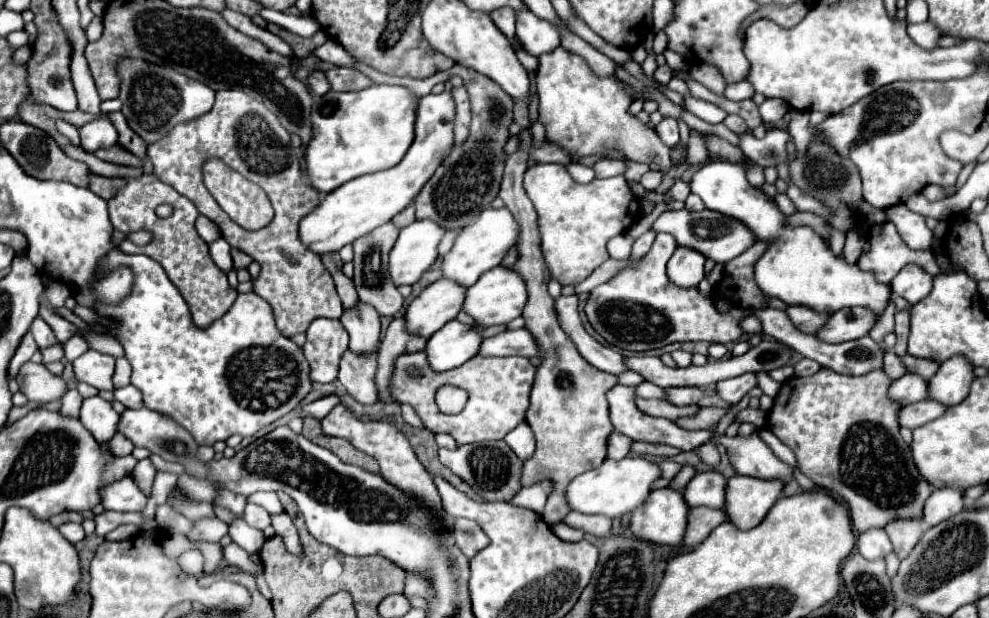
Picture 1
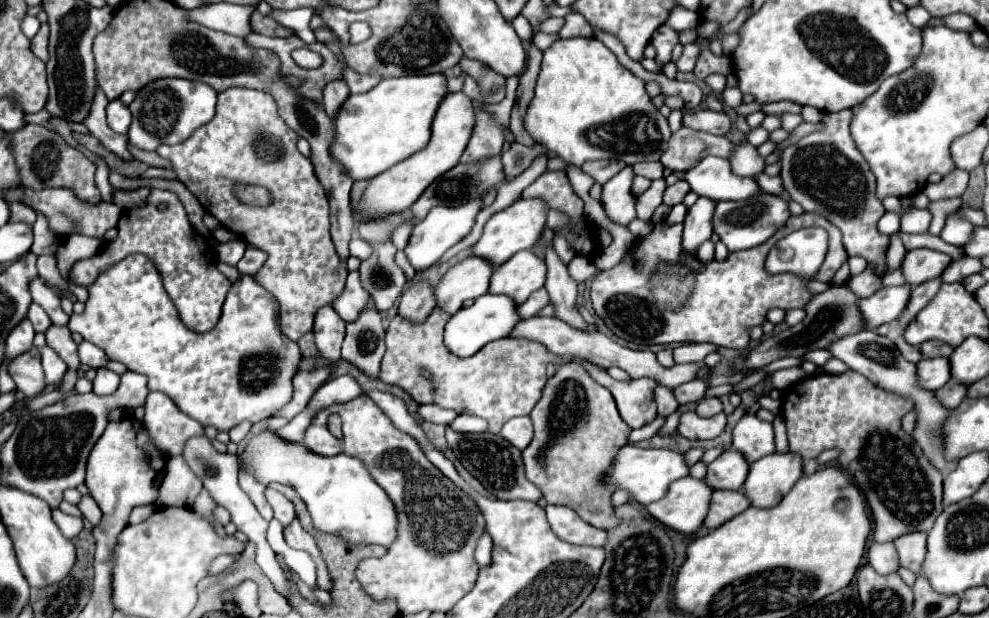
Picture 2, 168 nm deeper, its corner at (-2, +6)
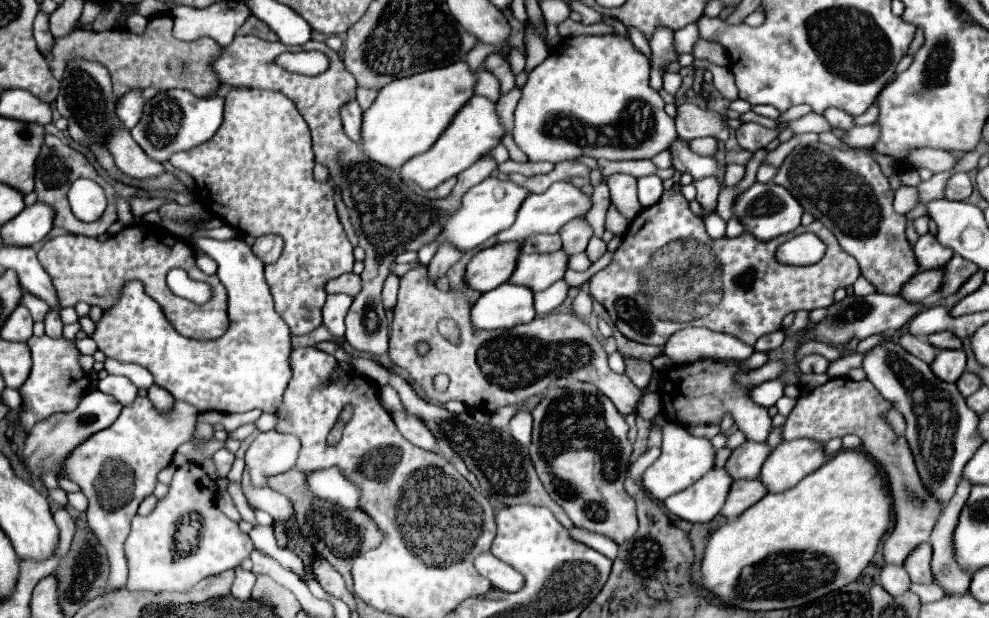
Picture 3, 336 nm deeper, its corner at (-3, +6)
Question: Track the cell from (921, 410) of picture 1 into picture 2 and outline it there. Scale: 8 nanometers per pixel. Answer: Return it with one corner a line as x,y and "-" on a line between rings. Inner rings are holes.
950,380
946,386
936,390
936,396
946,408
956,408
966,398
966,392
968,392
966,384
960,384
958,380

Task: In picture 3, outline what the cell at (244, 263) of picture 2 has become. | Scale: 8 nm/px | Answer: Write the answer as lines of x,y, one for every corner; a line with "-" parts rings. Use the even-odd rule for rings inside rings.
261,236
255,240
253,244
253,254
263,262
263,264
271,264
281,256
283,250
283,240
281,236

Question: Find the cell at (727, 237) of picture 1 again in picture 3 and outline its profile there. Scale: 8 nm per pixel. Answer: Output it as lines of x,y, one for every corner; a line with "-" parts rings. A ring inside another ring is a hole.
755,182
749,190
745,190
743,194
739,194
733,202
733,214
735,218
745,226
745,232
753,234
757,240
773,240
781,234
787,234
791,230
795,230
801,224
801,214
803,208
801,204
797,204
797,200
793,200
793,196
777,186
777,184
761,184

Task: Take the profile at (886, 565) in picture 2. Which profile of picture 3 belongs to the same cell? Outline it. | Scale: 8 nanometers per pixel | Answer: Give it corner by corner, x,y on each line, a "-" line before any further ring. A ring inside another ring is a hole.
889,562
883,564
879,580
881,580
881,586
887,592
891,592
893,596
909,590
909,584
911,584
909,574
905,572
905,568
903,566
897,566
897,564
889,564

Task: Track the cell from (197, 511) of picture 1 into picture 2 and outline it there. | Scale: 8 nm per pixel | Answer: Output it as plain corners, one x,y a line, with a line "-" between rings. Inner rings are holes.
170,456
166,464
164,478
160,482
158,506
192,506
194,498
202,490
200,478
190,472
186,460
182,456

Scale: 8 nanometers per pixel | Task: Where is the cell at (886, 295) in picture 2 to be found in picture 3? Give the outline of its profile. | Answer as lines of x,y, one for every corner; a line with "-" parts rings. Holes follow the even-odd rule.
941,268
933,270
933,272
917,272
915,276
911,276
911,280
907,284
903,284
899,296
905,302
923,302
927,296
935,294
937,288
941,286

